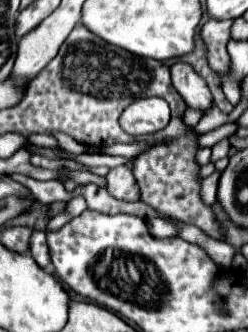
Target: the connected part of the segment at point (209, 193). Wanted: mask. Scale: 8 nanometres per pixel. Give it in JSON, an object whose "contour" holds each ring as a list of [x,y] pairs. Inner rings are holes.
{"contour":[[[213,172],[209,178],[201,182],[199,196],[207,206],[213,206],[213,202],[217,200],[217,178],[219,178],[219,172]]]}

